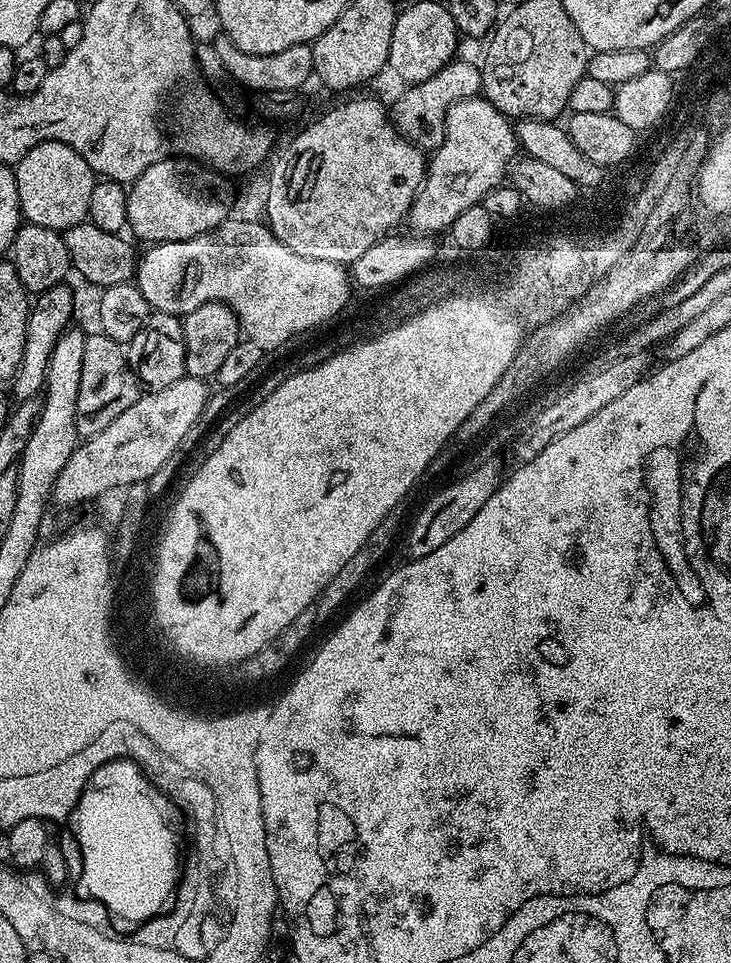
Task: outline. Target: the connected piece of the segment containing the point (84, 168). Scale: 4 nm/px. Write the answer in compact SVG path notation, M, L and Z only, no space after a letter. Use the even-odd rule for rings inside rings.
M42 142L34 146L27 154L15 164L16 185L18 186L18 202L20 203L20 215L27 223L46 226L50 230L64 233L67 228L73 228L88 220L88 211L90 210L90 193L94 191L97 177L92 168L70 146L62 142Z

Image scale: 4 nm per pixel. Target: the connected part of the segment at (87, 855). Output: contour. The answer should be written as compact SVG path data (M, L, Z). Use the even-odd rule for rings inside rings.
M116 764L116 772L100 772L100 776L92 780L88 796L84 796L80 808L76 808L76 832L80 832L76 840L84 840L84 880L80 880L80 892L84 892L84 896L92 892L92 896L108 900L108 904L112 904L116 912L124 912L124 916L148 916L148 912L160 908L160 900L164 900L168 888L172 888L172 872L176 872L172 832L164 828L164 820L160 820L160 812L156 812L156 804L152 804L152 792L148 792L148 784L136 776L136 768Z

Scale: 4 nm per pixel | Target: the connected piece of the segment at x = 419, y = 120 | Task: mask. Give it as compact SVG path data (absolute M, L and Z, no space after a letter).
M453 58L446 66L442 66L442 70L438 70L438 74L434 74L434 78L426 78L426 82L407 85L403 89L405 92L397 98L396 105L391 105L392 123L415 148L434 150L442 146L448 108L454 106L454 102L470 100L481 95L481 65L460 59Z

